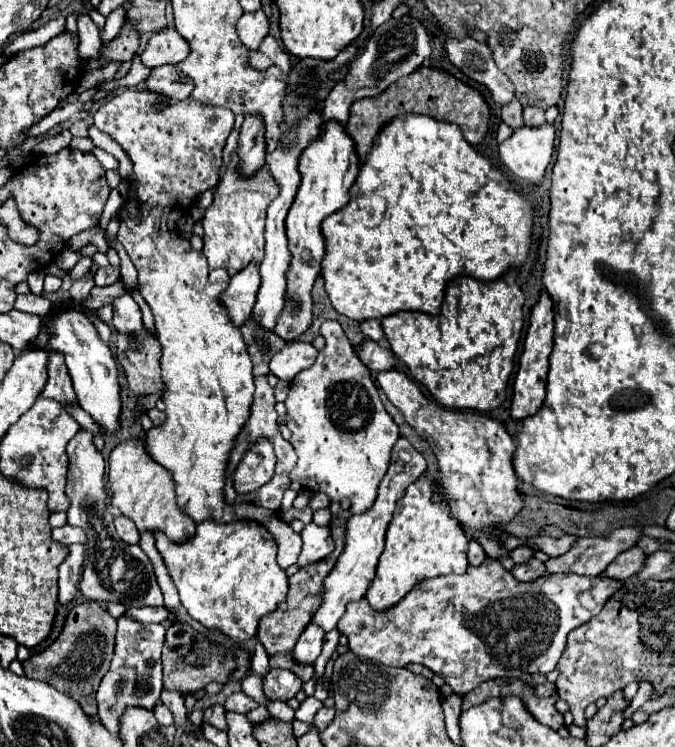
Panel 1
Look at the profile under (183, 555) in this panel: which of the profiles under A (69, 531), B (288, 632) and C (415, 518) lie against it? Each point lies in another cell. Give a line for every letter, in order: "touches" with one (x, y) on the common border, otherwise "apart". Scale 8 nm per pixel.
A: apart
B: touches (274, 609)
C: apart

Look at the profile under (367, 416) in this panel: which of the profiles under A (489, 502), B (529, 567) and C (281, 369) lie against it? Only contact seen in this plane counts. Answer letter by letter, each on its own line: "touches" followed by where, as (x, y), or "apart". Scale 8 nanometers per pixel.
A: touches (376, 383)
B: apart
C: touches (305, 368)

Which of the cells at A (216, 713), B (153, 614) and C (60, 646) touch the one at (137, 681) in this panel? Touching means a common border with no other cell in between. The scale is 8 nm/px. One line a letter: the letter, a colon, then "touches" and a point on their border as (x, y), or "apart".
A: apart
B: touches (140, 622)
C: touches (108, 669)

